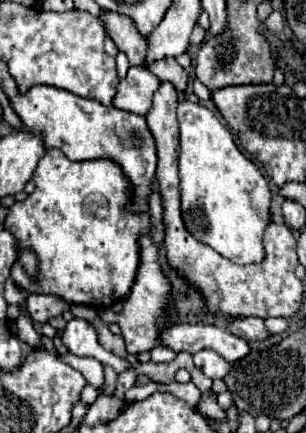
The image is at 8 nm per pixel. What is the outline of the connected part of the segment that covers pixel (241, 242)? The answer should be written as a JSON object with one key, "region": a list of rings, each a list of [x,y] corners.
{"region":[[[198,101],[178,103],[180,197],[186,229],[232,263],[264,259],[262,233],[270,223],[270,189],[260,169],[236,147],[228,127]]]}

